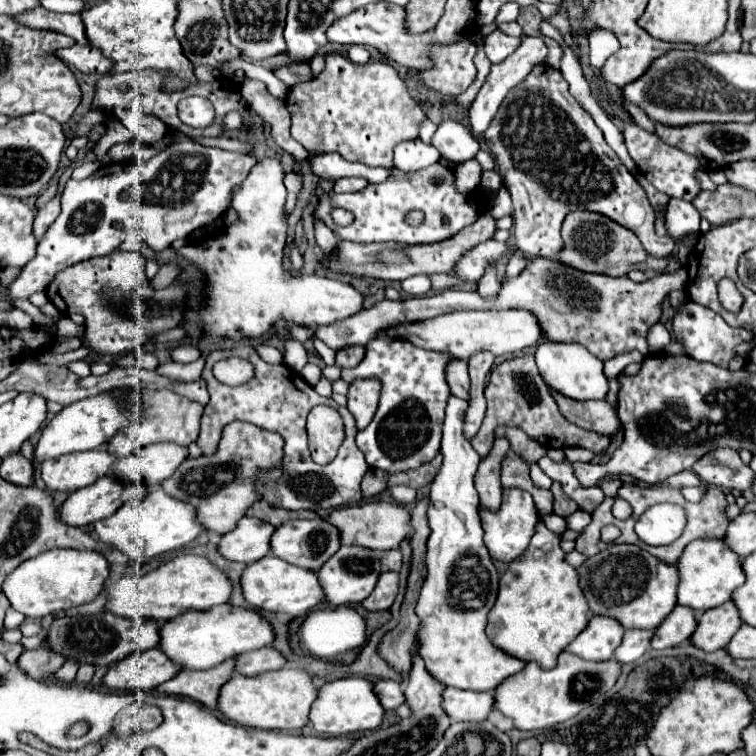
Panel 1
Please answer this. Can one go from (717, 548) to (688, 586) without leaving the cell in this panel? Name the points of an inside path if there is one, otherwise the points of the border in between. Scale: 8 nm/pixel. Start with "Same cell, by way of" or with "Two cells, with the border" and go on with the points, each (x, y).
Same cell, by way of (705, 562), (695, 583)

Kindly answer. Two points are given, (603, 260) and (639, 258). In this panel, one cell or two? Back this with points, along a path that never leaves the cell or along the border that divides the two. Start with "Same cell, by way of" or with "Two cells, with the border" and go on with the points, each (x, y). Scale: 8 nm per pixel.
Same cell, by way of (621, 257)

